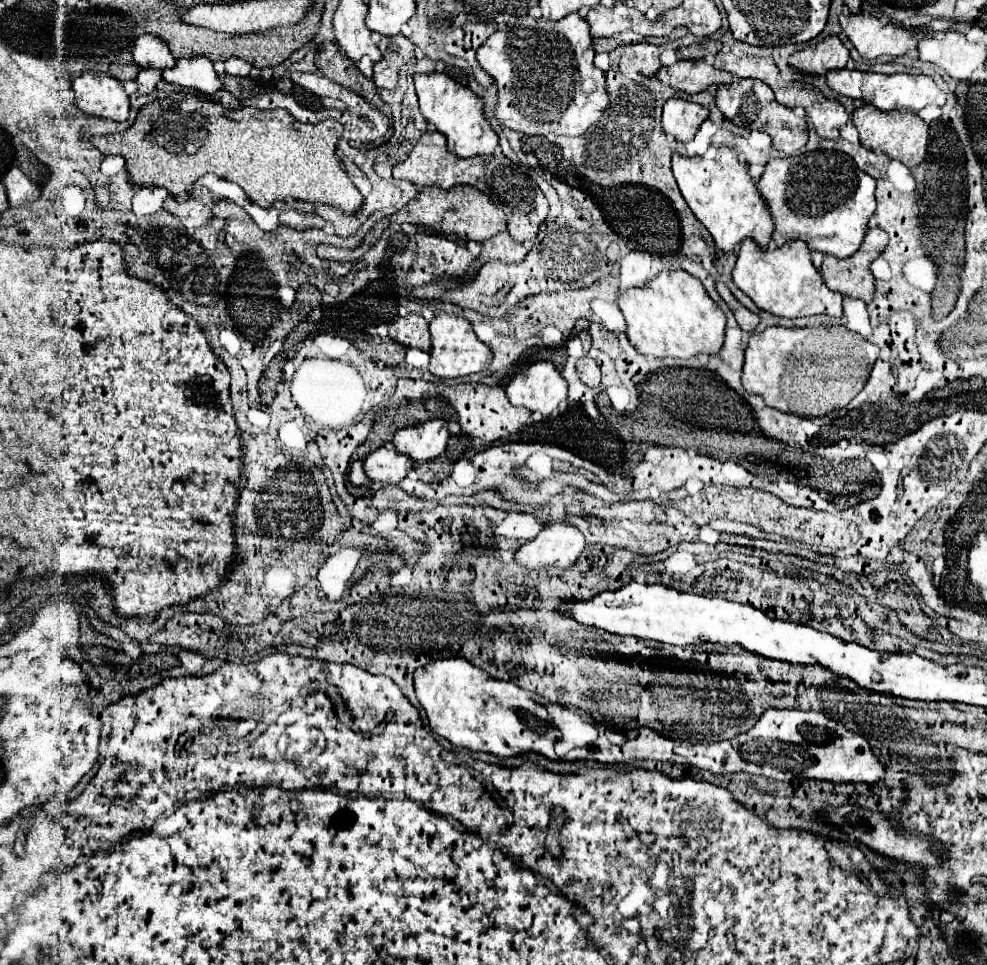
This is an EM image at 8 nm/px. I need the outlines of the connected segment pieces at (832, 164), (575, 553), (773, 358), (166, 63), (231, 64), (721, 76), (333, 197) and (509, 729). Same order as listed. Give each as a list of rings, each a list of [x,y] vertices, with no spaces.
[[[813,152],[809,156],[799,154],[791,158],[769,160],[765,164],[757,188],[775,222],[775,246],[781,246],[789,240],[803,240],[809,250],[831,254],[835,258],[849,258],[861,246],[863,236],[867,232],[867,222],[875,212],[875,178],[859,170],[853,164],[853,158],[841,152]]]
[[[569,522],[565,524],[551,524],[551,526],[545,526],[535,540],[523,544],[519,550],[515,550],[515,560],[523,566],[523,568],[529,568],[529,570],[539,570],[539,568],[559,568],[559,570],[567,570],[571,568],[577,558],[581,556],[585,548],[585,538],[583,534]]]
[[[773,326],[749,338],[745,348],[745,364],[743,364],[741,380],[745,390],[749,394],[761,396],[769,408],[787,414],[797,414],[803,418],[815,418],[847,406],[867,384],[877,356],[879,356],[879,348],[875,344],[871,344],[869,340],[861,338],[859,334],[843,326],[833,326],[829,330],[827,328],[791,330],[783,326]]]
[[[143,34],[135,40],[133,62],[139,68],[167,70],[175,66],[175,58],[169,54],[169,46],[151,34]]]
[[[229,58],[225,62],[225,72],[231,74],[231,76],[241,76],[241,78],[249,78],[249,72],[251,72],[251,64],[241,60],[241,58]]]
[[[679,60],[657,72],[657,80],[687,94],[697,94],[713,84],[731,84],[733,76],[709,66],[705,60]]]
[[[179,92],[163,100],[145,104],[139,110],[133,126],[125,132],[109,136],[91,136],[91,142],[105,156],[119,154],[125,158],[129,180],[133,184],[165,188],[177,202],[189,198],[189,190],[199,178],[203,178],[205,174],[215,174],[223,180],[239,184],[247,198],[261,208],[271,208],[275,202],[285,202],[287,198],[293,198],[311,204],[327,204],[333,208],[341,208],[347,214],[355,214],[363,204],[363,196],[353,186],[351,178],[347,176],[347,172],[335,156],[335,142],[341,138],[341,134],[343,126],[335,120],[325,120],[319,124],[301,124],[285,110],[227,110],[205,96]]]
[[[463,658],[437,660],[415,672],[415,692],[421,706],[427,712],[429,726],[435,734],[449,740],[457,748],[467,748],[471,752],[487,752],[499,758],[511,758],[519,754],[537,752],[549,760],[559,760],[559,750],[555,748],[561,740],[561,732],[553,732],[547,710],[537,702],[537,696],[529,690],[517,688],[513,682],[503,682],[491,678],[481,668],[469,664]]]

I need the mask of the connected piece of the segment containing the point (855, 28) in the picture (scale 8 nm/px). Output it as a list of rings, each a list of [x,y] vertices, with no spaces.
[[[867,14],[839,16],[839,24],[849,42],[867,60],[883,54],[903,56],[917,46],[917,40],[913,40],[907,30],[893,30],[893,24],[881,24],[877,18]]]

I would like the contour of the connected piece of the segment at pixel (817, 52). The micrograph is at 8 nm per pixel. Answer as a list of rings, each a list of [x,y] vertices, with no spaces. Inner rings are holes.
[[[829,36],[815,48],[807,48],[807,74],[825,74],[829,70],[841,70],[845,68],[847,60],[847,48],[837,36]]]

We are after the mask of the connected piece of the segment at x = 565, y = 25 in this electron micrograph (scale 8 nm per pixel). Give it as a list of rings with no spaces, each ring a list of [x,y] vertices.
[[[577,14],[559,22],[523,18],[517,26],[489,36],[477,50],[479,66],[497,86],[495,118],[527,136],[545,136],[549,132],[563,136],[581,136],[609,108],[605,76],[593,66],[593,46],[589,24]]]

